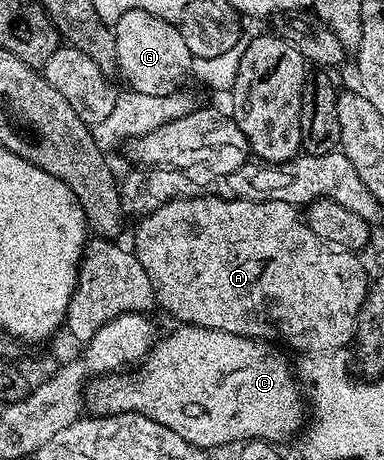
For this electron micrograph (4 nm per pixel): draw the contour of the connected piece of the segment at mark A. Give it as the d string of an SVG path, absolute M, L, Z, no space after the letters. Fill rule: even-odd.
M193 194L170 200L158 209L143 215L137 222L139 224L138 229L134 232L132 251L137 256L140 266L144 266L144 274L148 274L148 282L152 282L157 307L171 312L178 322L195 324L212 330L224 330L228 334L251 336L254 340L277 342L287 349L295 348L298 352L306 352L302 354L334 354L342 350L338 348L344 347L345 344L349 345L353 341L360 306L368 291L366 268L358 261L359 257L355 253L324 244L316 234L312 234L303 213L288 202L225 200L225 198L213 194L207 194L207 196Z

